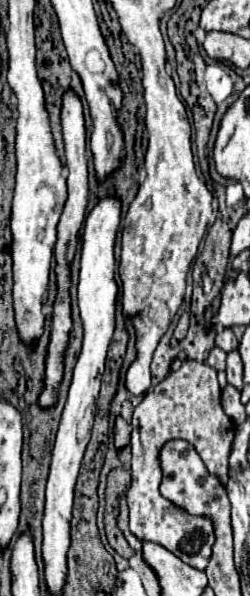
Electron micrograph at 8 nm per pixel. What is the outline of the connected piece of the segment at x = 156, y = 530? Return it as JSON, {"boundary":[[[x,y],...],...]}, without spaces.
{"boundary":[[[184,360],[178,370],[172,370],[158,386],[150,388],[142,402],[134,408],[132,414],[132,482],[126,490],[126,502],[130,512],[130,532],[138,540],[148,540],[164,546],[182,562],[204,570],[212,554],[214,532],[208,518],[190,518],[182,514],[178,506],[170,506],[166,498],[158,492],[158,482],[162,478],[158,466],[158,450],[164,442],[182,438],[190,442],[206,468],[226,484],[228,470],[228,452],[234,440],[234,422],[228,418],[220,406],[220,386],[216,380],[216,370],[204,362]]]}

